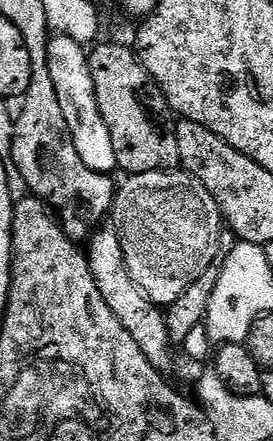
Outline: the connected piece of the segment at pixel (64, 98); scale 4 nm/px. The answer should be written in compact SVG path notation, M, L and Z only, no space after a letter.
M51 35L46 45L46 65L52 78L52 86L56 90L56 98L60 102L60 110L64 114L70 141L74 144L76 154L80 154L80 162L97 172L113 173L118 168L116 150L112 150L108 126L104 126L94 98L87 49L67 36Z

